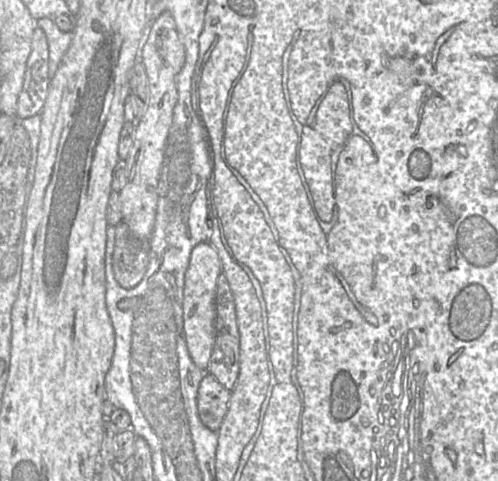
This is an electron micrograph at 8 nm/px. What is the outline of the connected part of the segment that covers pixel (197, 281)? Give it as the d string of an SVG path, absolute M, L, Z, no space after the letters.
M208 243L195 246L185 274L182 314L188 352L193 362L201 369L207 369L215 344L215 301L217 282L221 274L221 261L215 248Z

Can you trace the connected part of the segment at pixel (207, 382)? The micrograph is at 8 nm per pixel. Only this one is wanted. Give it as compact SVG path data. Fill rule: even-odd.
M207 374L201 381L197 395L197 411L204 426L217 432L227 414L231 391Z

